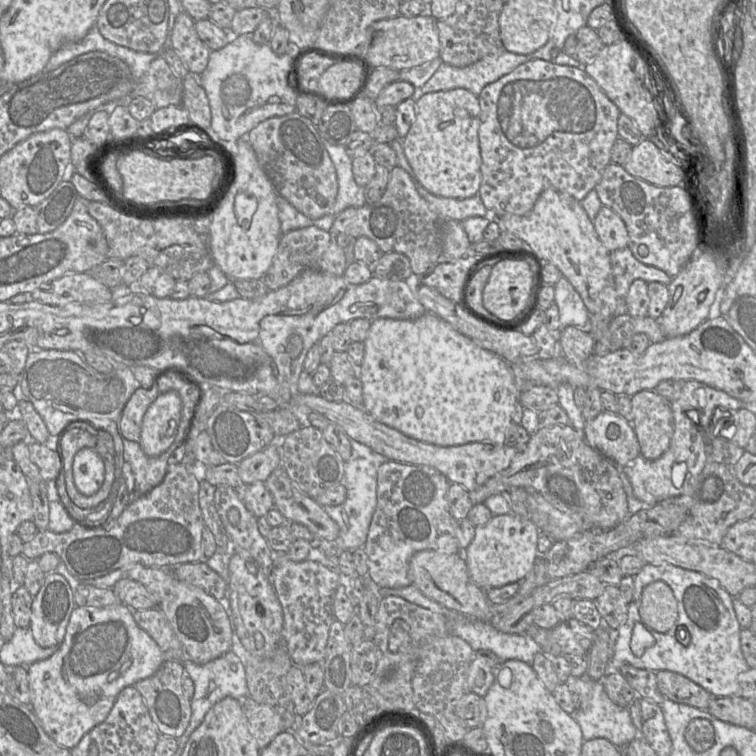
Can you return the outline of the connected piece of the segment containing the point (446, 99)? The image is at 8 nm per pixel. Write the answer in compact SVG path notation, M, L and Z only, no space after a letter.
M463 88L421 93L416 90L411 97L415 101L415 120L402 139L404 154L419 182L431 193L450 198L467 198L478 194L481 184L481 154L478 130L480 104L478 96Z

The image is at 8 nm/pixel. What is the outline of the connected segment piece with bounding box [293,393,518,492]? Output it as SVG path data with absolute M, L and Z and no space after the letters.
M298 393L293 397L293 403L324 415L329 421L341 427L351 441L368 446L381 457L407 464L432 467L443 474L450 483L460 484L468 492L477 489L496 473L506 469L518 454L514 446L506 444L498 446L490 443L470 442L456 446L439 446L419 441L378 422L362 407L356 407L347 400L333 402L319 395Z

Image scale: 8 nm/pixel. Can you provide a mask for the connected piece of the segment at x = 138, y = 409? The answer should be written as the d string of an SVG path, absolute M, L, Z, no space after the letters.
M152 385L148 389L139 387L133 392L118 420L121 440L124 437L130 441L139 441L144 414L159 394L156 385Z

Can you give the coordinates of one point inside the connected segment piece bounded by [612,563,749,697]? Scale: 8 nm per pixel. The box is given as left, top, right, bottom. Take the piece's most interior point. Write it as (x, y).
(713, 659)

